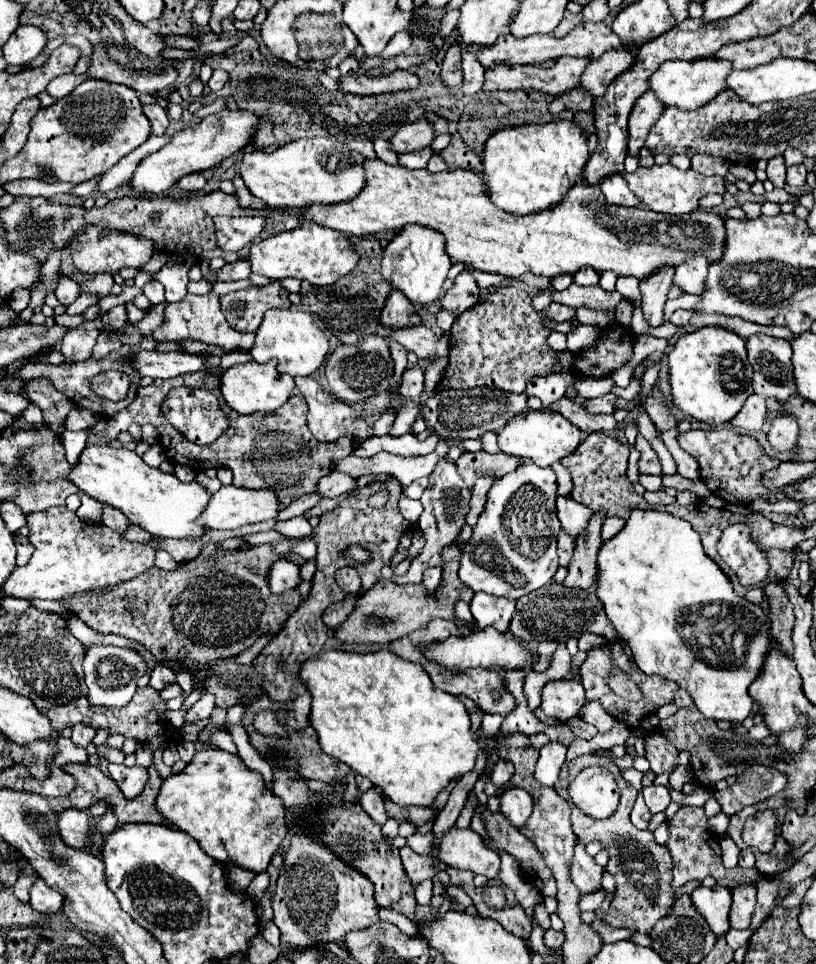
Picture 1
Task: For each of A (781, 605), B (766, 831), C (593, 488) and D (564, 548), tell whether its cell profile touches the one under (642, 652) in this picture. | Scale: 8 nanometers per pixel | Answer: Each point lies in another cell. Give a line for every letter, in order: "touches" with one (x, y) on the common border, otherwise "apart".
A: touches (769, 626)
B: apart
C: touches (637, 509)
D: apart

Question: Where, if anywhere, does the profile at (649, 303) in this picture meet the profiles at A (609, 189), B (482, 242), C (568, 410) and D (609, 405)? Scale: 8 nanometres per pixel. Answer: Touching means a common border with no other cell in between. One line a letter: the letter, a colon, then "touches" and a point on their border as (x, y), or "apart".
A: apart
B: touches (658, 270)
C: apart
D: apart

